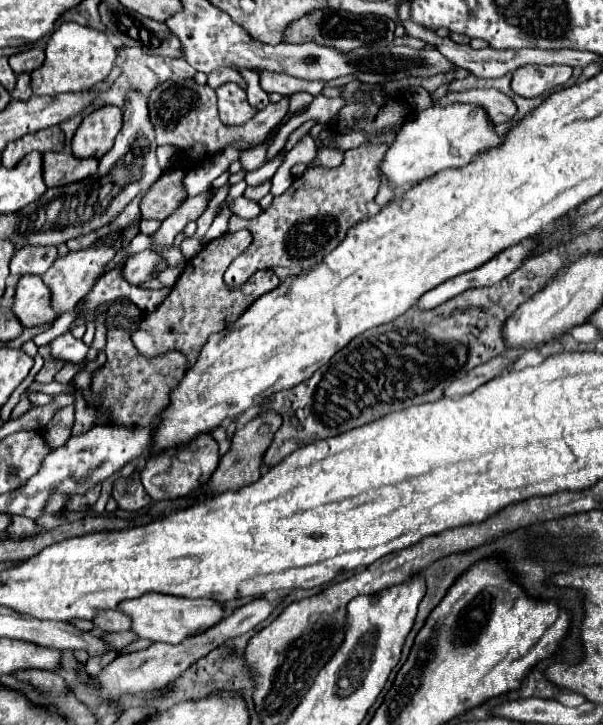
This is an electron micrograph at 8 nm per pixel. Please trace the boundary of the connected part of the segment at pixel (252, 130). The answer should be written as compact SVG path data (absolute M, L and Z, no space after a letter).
M169 78L167 82L161 82L151 94L149 94L149 116L155 126L157 144L159 146L175 146L183 156L191 154L191 148L195 142L201 142L209 154L215 154L223 150L225 146L259 146L265 136L287 116L289 112L289 96L283 96L277 104L267 104L265 110L257 112L255 118L251 118L243 126L227 126L219 120L217 104L215 104L215 90L211 90L207 84L201 86L193 78Z

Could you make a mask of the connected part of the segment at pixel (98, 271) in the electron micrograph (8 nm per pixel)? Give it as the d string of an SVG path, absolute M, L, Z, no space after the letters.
M119 230L117 232L109 232L107 236L95 240L89 248L85 250L77 250L77 252L67 252L67 256L59 256L53 266L43 274L43 282L49 286L51 294L53 294L53 308L59 310L59 314L71 310L81 298L85 298L91 288L95 286L95 282L101 278L101 274L105 272L107 264L115 258L115 250L111 248L111 244L119 238Z

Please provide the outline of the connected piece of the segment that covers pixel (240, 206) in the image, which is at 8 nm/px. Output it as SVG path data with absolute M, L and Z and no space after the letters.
M245 196L233 200L229 206L231 206L231 210L233 210L239 218L255 218L255 216L261 214L261 206L259 206L259 202L247 200Z

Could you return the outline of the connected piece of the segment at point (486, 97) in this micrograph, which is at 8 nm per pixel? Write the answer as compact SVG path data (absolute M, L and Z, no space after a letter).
M477 88L477 90L467 90L467 92L459 92L459 94L447 94L445 98L441 98L441 106L449 104L449 102L471 102L477 106L483 106L489 114L489 118L493 120L493 124L501 124L507 122L509 118L513 118L517 114L517 106L515 102L505 96L499 90L493 88Z

